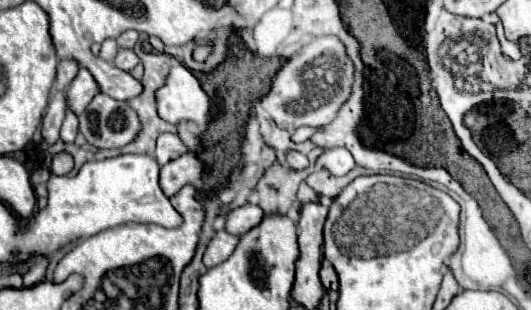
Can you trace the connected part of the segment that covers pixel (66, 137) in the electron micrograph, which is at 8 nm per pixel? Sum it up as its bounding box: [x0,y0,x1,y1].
[61,113,77,143]

